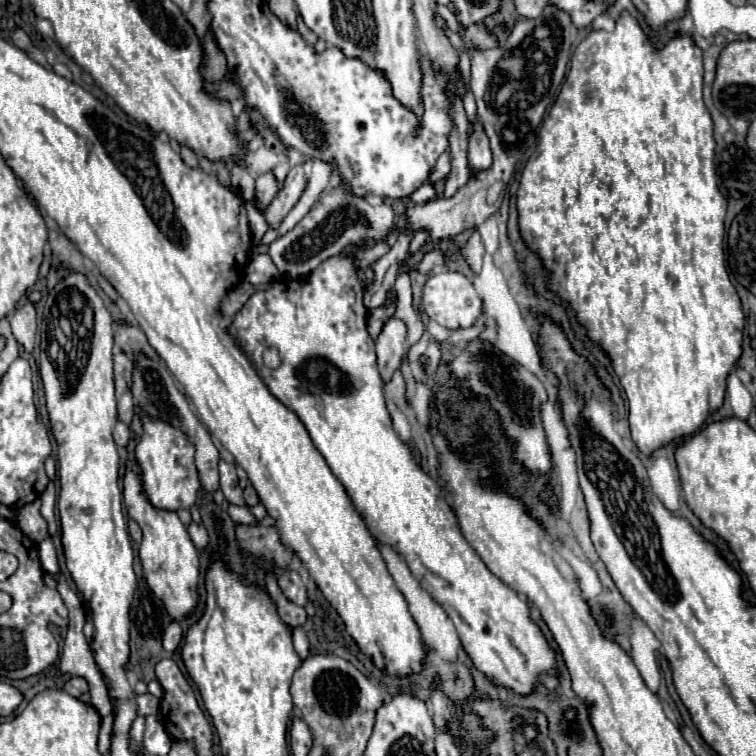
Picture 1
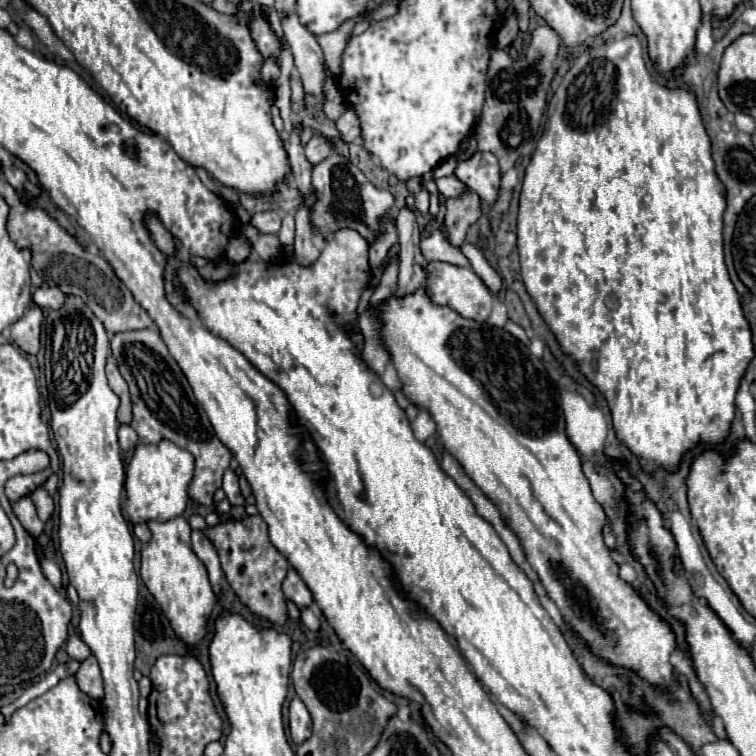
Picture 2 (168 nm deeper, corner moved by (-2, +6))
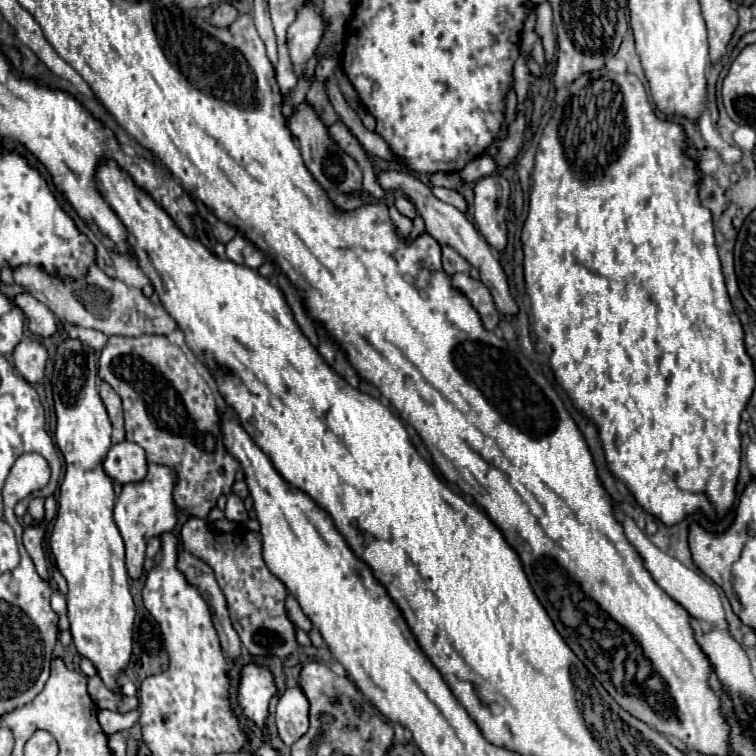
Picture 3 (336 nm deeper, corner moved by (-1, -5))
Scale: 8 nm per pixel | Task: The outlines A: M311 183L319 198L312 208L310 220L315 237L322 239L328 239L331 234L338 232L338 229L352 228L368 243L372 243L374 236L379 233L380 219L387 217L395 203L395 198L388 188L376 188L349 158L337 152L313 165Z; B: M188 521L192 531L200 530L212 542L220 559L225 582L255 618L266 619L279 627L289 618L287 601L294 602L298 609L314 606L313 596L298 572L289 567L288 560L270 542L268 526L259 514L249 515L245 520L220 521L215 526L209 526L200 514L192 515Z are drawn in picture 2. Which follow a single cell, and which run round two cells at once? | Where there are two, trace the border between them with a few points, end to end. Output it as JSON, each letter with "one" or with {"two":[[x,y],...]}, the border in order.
{"A":"one","B":{"two":[[289,567],[281,586],[284,597],[287,600]]}}

